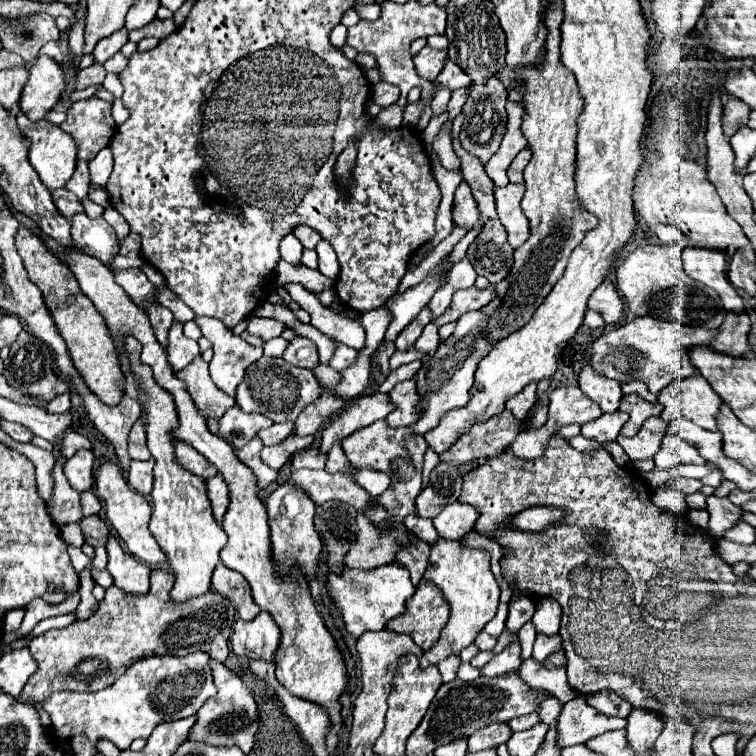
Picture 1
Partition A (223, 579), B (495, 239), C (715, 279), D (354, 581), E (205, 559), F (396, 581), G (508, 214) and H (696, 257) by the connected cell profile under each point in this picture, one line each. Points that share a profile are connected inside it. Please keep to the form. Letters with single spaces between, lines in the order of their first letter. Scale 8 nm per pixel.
A
B
C H
D F
E
G

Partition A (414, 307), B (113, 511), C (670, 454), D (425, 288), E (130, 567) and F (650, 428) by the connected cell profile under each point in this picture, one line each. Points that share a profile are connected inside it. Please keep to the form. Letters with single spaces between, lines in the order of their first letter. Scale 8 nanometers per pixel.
A D
B
C
E
F

